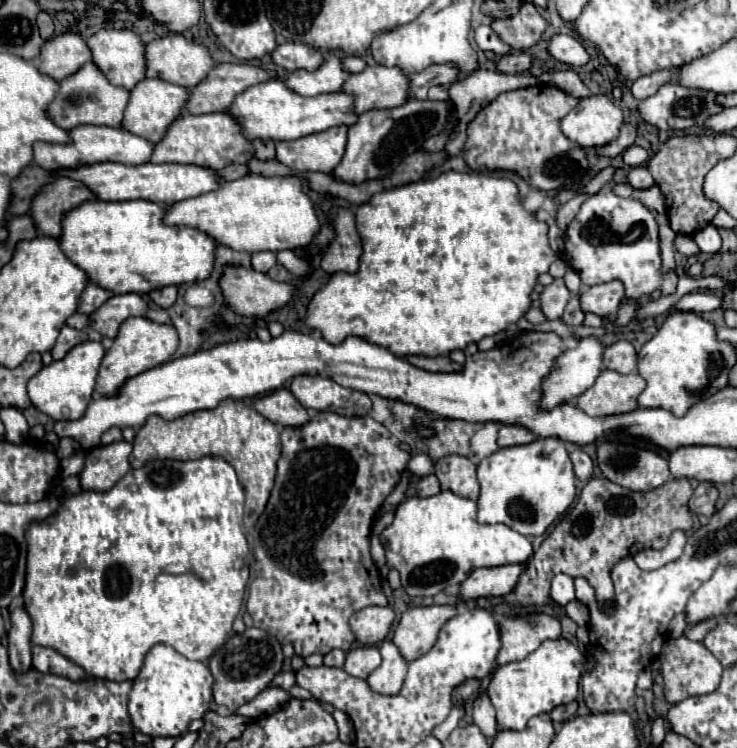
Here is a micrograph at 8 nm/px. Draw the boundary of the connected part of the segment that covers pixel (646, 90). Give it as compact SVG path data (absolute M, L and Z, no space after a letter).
M669 67L669 69L655 71L655 73L651 73L651 75L643 75L643 77L639 77L637 81L633 81L631 93L633 93L635 99L641 99L641 101L643 101L643 99L655 95L661 85L671 83L677 73L679 73L679 67L673 67L673 69Z

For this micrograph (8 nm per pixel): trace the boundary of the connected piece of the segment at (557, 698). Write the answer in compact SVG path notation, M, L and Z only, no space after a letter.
M567 639L545 641L521 661L499 667L487 687L491 703L497 711L499 729L523 731L527 721L535 715L553 711L553 707L571 703L579 691L579 679L583 671L583 653Z

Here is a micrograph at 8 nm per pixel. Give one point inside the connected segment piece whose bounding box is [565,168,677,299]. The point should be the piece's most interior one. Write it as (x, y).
(601, 243)

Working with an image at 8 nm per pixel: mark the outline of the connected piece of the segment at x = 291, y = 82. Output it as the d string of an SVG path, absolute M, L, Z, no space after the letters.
M329 55L319 69L315 71L293 71L285 77L285 83L289 89L297 91L299 95L321 95L321 93L331 93L339 91L349 79L349 71L343 69L343 61L337 55Z

